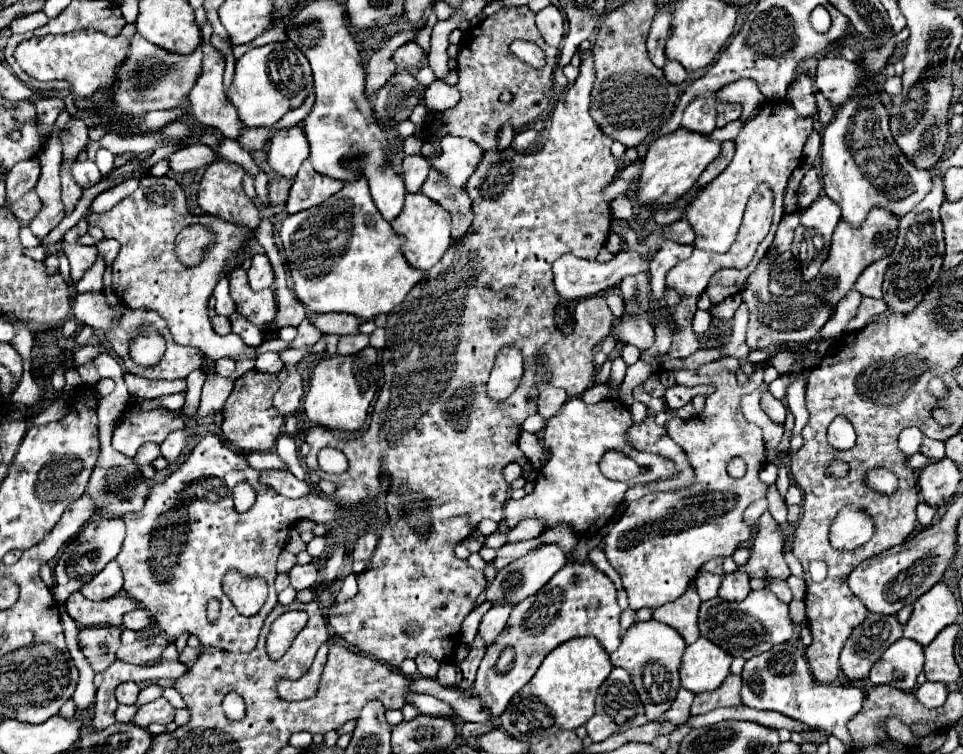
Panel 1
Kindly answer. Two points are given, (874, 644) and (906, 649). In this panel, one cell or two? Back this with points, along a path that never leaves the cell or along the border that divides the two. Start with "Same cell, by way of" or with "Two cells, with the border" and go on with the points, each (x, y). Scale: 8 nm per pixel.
Two cells, with the border (867, 678), (872, 666), (882, 657), (884, 650), (890, 644), (893, 644), (893, 641), (903, 637)

